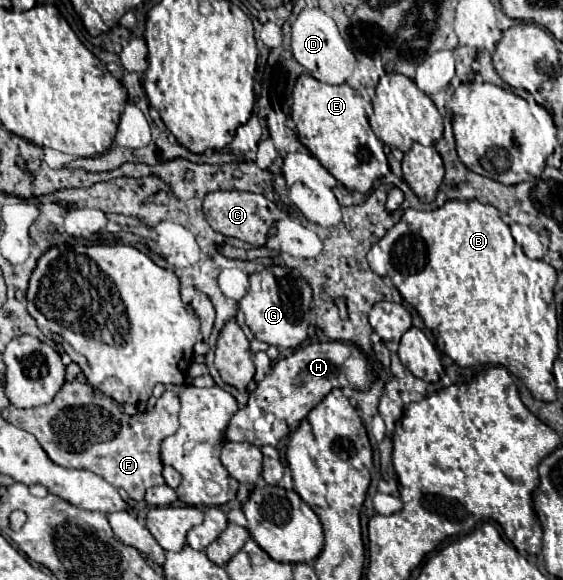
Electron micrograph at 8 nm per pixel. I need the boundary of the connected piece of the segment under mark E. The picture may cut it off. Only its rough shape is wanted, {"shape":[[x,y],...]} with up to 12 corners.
{"shape":[[349,84],[293,88],[301,144],[349,190],[381,176],[383,142]]}

